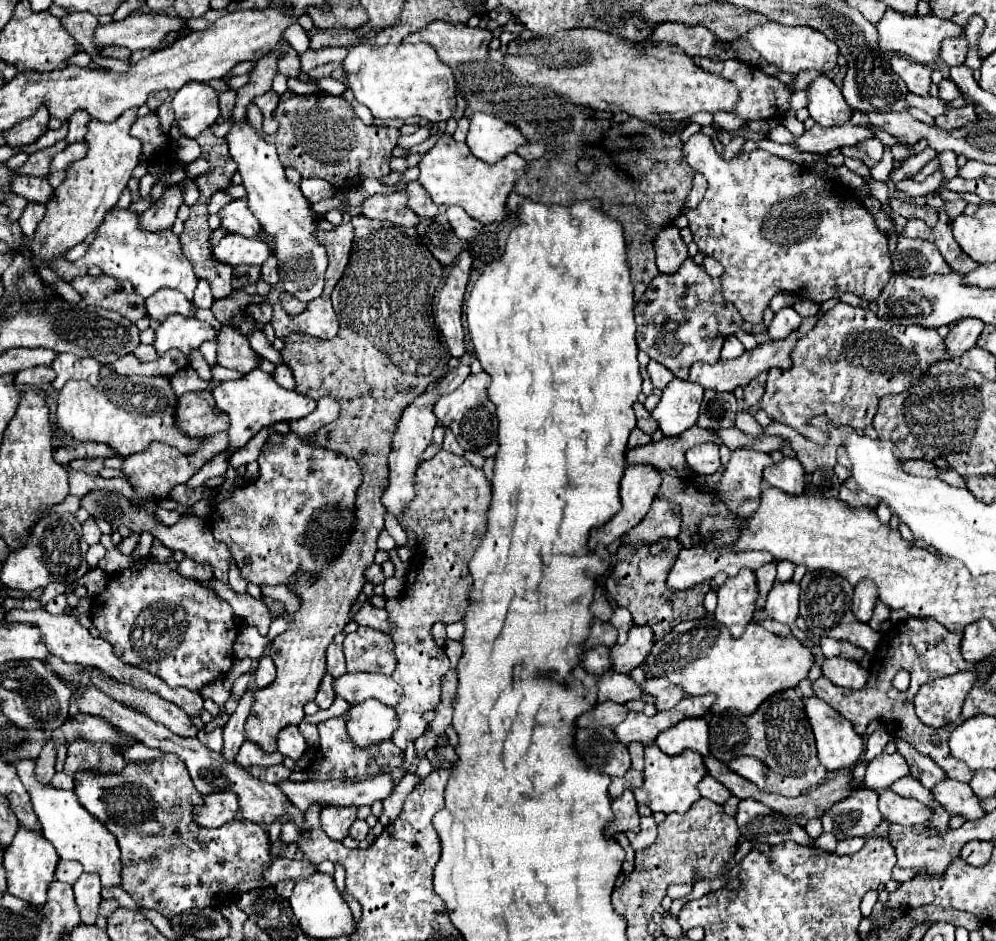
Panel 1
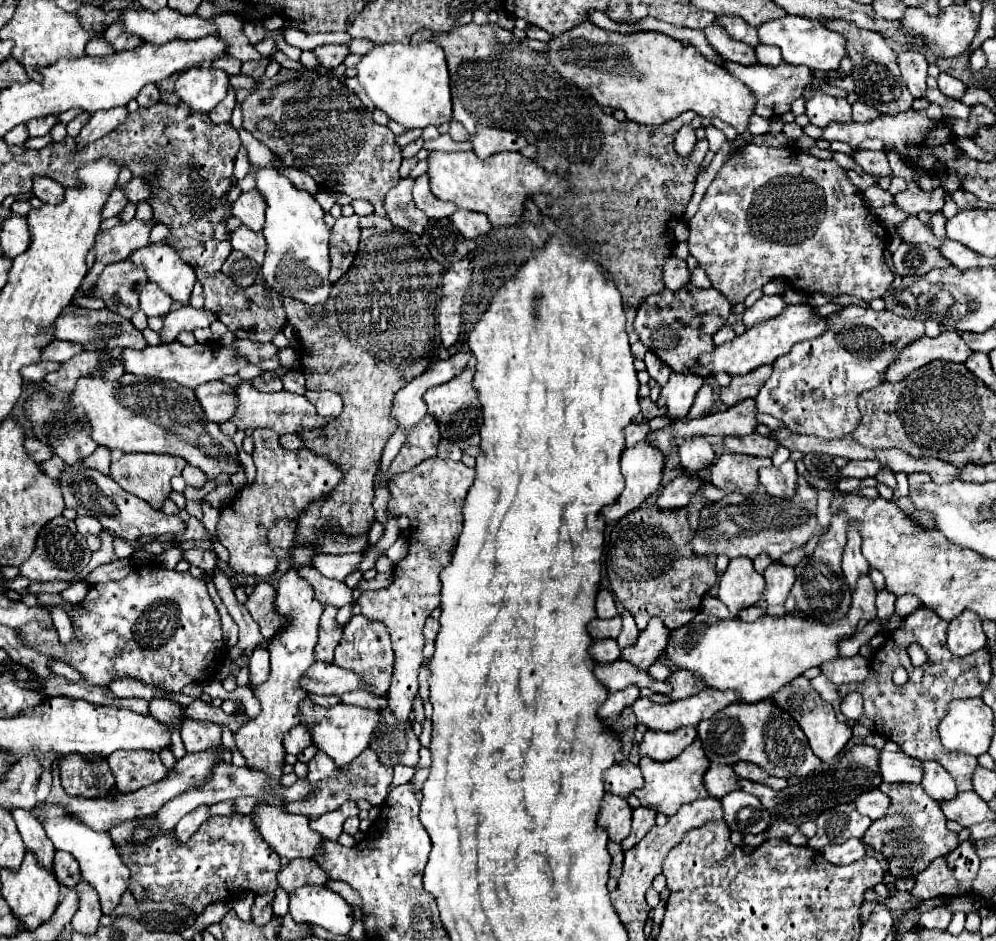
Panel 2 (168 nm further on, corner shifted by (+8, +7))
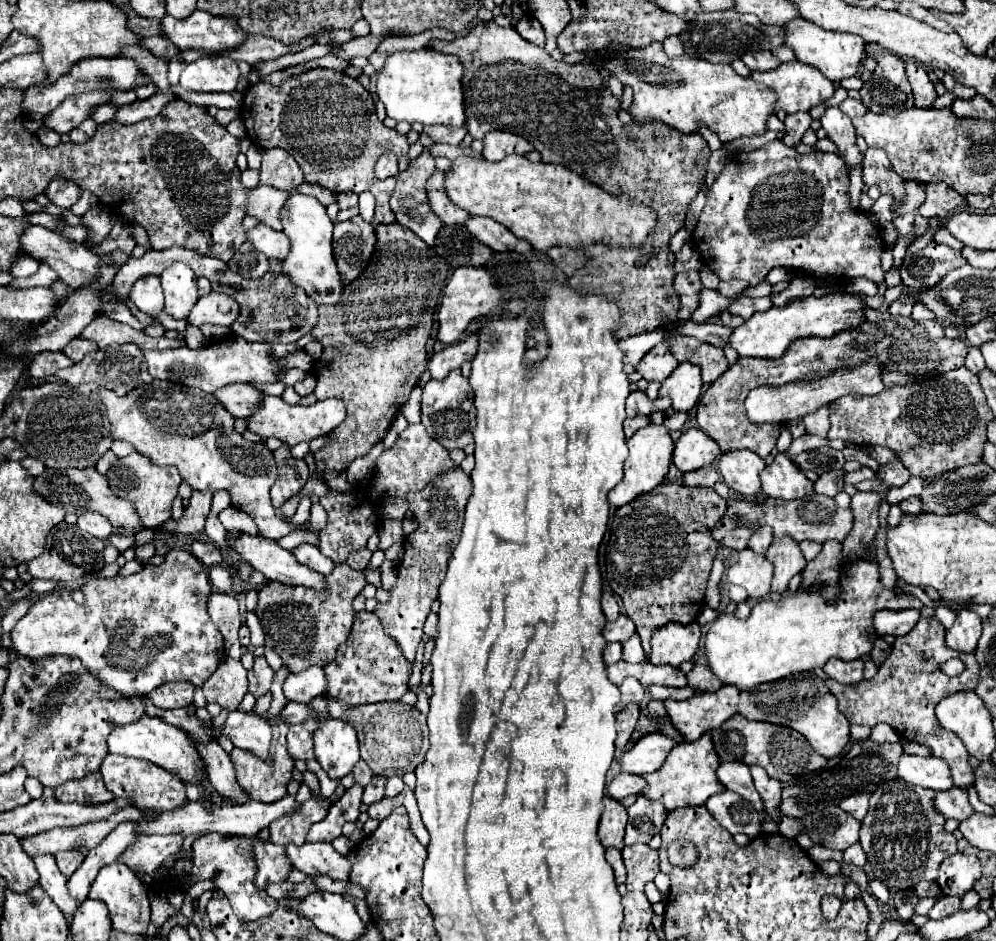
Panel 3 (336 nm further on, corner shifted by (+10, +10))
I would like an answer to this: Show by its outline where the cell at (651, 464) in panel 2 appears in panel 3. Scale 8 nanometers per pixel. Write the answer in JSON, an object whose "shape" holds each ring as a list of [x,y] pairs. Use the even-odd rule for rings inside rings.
{"shape":[[[648,424],[646,428],[638,430],[628,440],[628,450],[630,450],[630,454],[628,454],[628,458],[624,462],[624,480],[608,492],[608,502],[610,502],[612,510],[618,510],[620,506],[632,502],[634,498],[650,492],[652,488],[656,488],[658,484],[664,482],[664,478],[668,474],[668,468],[670,468],[674,442],[670,438],[670,432],[664,426]]]}

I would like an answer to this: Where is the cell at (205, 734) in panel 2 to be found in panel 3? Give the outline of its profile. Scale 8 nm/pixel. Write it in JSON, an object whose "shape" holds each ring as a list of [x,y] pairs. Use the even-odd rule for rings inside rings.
{"shape":[[[200,742],[198,752],[206,764],[206,774],[212,782],[212,786],[216,788],[216,792],[236,800],[238,804],[246,802],[246,796],[236,782],[234,764],[232,764],[230,756],[220,748],[220,744],[218,742]]]}

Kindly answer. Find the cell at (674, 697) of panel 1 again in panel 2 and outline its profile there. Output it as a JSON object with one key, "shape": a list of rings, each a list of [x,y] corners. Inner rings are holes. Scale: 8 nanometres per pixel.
{"shape":[[[686,669],[674,671],[672,677],[668,679],[668,683],[674,687],[674,691],[668,695],[674,701],[682,699],[682,697],[692,697],[692,695],[700,693],[706,687],[704,681],[700,681],[700,677],[696,677],[696,673],[688,673]]]}

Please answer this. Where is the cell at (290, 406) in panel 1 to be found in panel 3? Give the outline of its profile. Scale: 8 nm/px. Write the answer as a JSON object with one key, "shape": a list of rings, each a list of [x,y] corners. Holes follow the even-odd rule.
{"shape":[[[262,396],[260,406],[254,410],[254,414],[248,418],[248,430],[262,436],[262,438],[278,438],[282,442],[286,442],[288,446],[294,446],[298,442],[310,442],[322,434],[328,434],[330,430],[334,430],[338,424],[342,424],[342,420],[346,418],[346,408],[342,400],[330,398],[330,400],[322,400],[316,402],[312,406],[292,406],[288,402],[284,402],[280,396]]]}

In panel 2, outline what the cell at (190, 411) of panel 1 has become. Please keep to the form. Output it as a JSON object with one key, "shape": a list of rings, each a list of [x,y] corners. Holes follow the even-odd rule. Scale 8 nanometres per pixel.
{"shape":[[[210,381],[196,389],[196,397],[206,417],[214,423],[226,423],[236,413],[236,393],[232,385],[226,385],[222,381]]]}

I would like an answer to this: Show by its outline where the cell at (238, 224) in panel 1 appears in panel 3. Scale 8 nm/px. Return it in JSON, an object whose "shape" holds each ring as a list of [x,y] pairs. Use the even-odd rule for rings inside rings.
{"shape":[[[258,184],[256,188],[252,188],[248,192],[246,198],[246,214],[256,218],[258,222],[280,230],[280,222],[278,222],[278,210],[282,208],[282,202],[288,198],[290,194],[282,194],[282,190],[274,190],[272,186],[264,186]]]}

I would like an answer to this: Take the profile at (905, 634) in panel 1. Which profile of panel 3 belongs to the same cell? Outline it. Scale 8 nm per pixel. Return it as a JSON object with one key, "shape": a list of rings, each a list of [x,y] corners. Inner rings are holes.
{"shape":[[[934,616],[920,618],[918,624],[906,636],[896,638],[892,652],[880,664],[878,674],[872,680],[864,680],[852,686],[834,682],[830,678],[824,682],[830,694],[836,696],[838,710],[848,718],[850,724],[866,724],[870,728],[874,728],[880,722],[890,724],[900,734],[902,740],[922,744],[930,750],[932,756],[946,760],[952,772],[954,786],[966,790],[974,784],[974,768],[968,762],[970,754],[956,734],[950,734],[942,730],[942,726],[938,726],[934,708],[948,694],[974,690],[980,680],[980,668],[974,654],[950,650],[944,642],[944,634],[946,628]],[[922,656],[926,656],[926,660],[922,660]],[[950,658],[960,658],[966,666],[966,670],[956,678],[948,678],[942,670],[938,670],[938,666]]]}

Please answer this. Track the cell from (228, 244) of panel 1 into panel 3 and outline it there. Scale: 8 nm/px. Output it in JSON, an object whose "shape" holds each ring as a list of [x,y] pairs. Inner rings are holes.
{"shape":[[[258,224],[256,228],[246,232],[246,240],[270,260],[282,260],[288,254],[288,242],[282,232],[276,232],[268,226]]]}

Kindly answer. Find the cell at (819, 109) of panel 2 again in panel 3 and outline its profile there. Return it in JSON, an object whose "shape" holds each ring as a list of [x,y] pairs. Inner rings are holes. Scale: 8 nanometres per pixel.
{"shape":[[[838,106],[826,108],[826,112],[820,118],[820,124],[826,130],[828,138],[842,152],[842,158],[844,158],[846,166],[850,166],[850,164],[862,164],[862,154],[860,154],[860,150],[854,144],[856,134],[854,134],[852,120]]]}

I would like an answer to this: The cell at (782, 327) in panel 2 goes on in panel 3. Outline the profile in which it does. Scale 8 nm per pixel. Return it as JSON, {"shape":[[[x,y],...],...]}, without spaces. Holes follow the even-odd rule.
{"shape":[[[828,294],[822,298],[794,298],[786,306],[772,306],[768,312],[754,314],[748,322],[736,328],[730,336],[730,346],[738,352],[738,356],[754,356],[754,358],[782,358],[790,342],[796,338],[832,338],[842,330],[850,330],[864,320],[862,314],[864,302],[852,294]]]}

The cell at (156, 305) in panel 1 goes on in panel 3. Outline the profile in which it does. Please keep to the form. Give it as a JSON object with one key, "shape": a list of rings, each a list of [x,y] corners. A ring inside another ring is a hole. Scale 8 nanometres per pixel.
{"shape":[[[158,276],[140,278],[134,284],[130,298],[142,312],[146,312],[150,316],[158,316],[164,310],[164,294],[162,294],[162,286],[158,282]]]}

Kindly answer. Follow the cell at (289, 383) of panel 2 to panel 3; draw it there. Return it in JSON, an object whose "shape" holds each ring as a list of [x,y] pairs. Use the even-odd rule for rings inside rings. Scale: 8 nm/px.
{"shape":[[[306,374],[304,380],[300,380],[300,382],[294,384],[294,390],[296,390],[296,394],[300,394],[300,396],[310,394],[310,392],[314,390],[314,376],[312,376],[312,374]]]}

